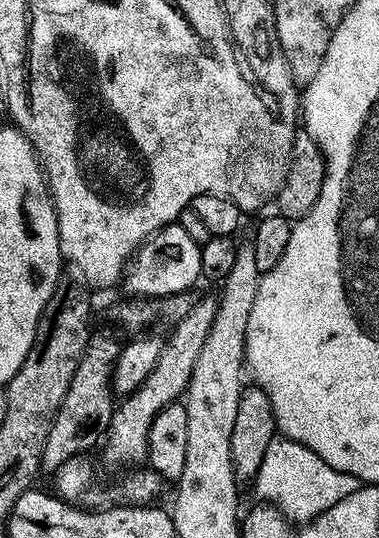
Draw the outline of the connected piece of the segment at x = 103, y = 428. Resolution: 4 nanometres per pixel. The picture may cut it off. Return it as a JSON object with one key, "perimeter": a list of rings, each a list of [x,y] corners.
{"perimeter":[[[93,331],[89,335],[82,362],[78,362],[78,370],[74,370],[74,378],[70,378],[70,390],[66,390],[66,398],[62,398],[62,406],[58,406],[58,414],[42,450],[40,467],[45,473],[55,473],[70,458],[88,453],[107,433],[114,411],[112,371],[122,347],[122,340],[112,332]]]}

